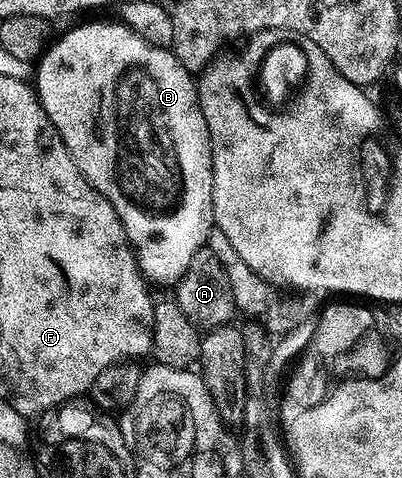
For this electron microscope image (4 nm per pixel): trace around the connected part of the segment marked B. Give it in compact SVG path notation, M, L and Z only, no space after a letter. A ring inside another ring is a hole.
M87 21L76 29L68 31L64 37L56 36L47 46L46 53L39 58L37 68L33 73L33 88L39 95L39 102L45 107L45 115L57 127L69 155L73 155L73 163L85 175L88 183L108 201L117 211L121 219L121 227L127 236L127 244L131 246L135 261L139 265L139 272L143 274L148 282L156 281L159 285L170 286L178 282L179 278L189 267L193 255L197 250L208 244L211 230L215 223L213 215L213 155L211 154L211 136L209 127L205 123L205 115L199 106L199 87L192 70L176 59L171 49L158 49L145 39L141 39L129 26L112 21Z

